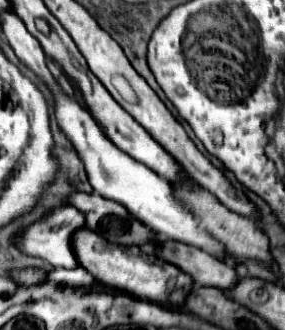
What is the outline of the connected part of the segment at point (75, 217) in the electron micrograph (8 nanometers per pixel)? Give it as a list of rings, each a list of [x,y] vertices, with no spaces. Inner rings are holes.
[[[57,207],[45,221],[31,225],[21,237],[23,251],[49,261],[53,267],[75,269],[79,261],[73,251],[73,235],[85,227],[85,215],[75,207]]]

